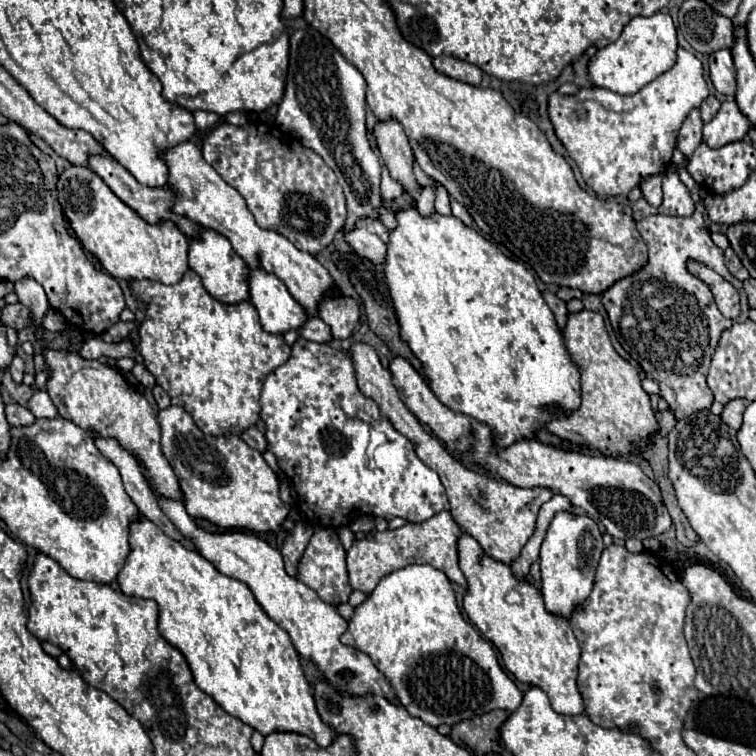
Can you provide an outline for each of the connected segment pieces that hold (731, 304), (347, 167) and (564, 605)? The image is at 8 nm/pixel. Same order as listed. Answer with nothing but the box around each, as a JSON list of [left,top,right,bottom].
[[687,262,739,320],[277,28,383,228],[541,512,603,620]]

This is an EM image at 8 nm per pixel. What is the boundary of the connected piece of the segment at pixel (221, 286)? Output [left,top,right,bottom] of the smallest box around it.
[189,228,249,304]

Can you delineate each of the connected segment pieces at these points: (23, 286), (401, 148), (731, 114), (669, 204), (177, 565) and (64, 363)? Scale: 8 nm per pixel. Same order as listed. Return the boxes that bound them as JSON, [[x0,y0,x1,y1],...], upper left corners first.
[[13,278,49,326],[375,120,421,194],[703,96,749,148],[658,174,695,216],[117,516,333,748],[43,350,183,500]]

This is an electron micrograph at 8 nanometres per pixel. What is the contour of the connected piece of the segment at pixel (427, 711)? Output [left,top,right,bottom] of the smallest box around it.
[341,564,523,726]

